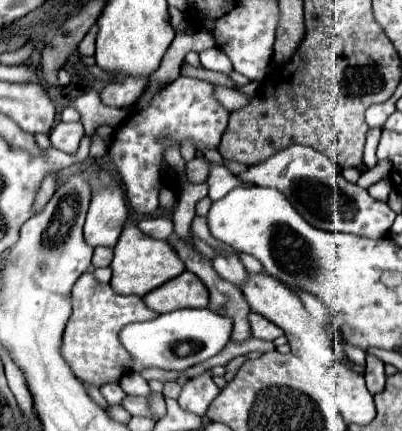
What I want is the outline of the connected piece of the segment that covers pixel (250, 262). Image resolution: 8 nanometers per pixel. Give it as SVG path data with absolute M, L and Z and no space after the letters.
M241 253L239 255L240 260L245 265L245 268L248 272L264 272L264 268L261 263L253 256Z

